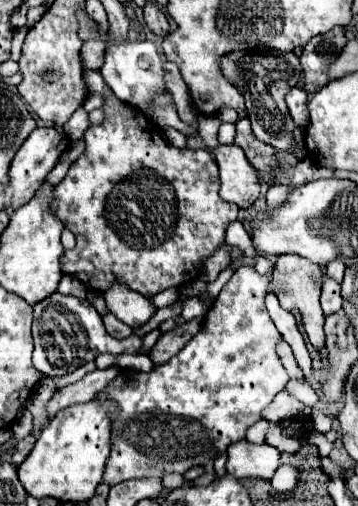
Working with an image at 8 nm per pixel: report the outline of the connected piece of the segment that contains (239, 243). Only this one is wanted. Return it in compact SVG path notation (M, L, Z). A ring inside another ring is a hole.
M239 221L229 224L226 230L225 242L231 246L237 246L248 257L255 256L251 237Z

